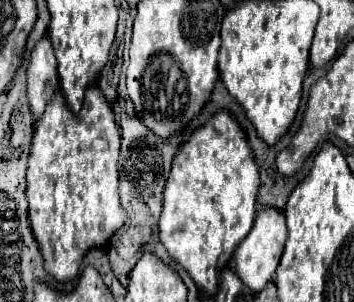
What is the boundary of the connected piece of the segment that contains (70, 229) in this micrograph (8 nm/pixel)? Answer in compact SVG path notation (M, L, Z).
M89 85L85 91L85 99L83 99L83 107L79 113L73 113L65 101L65 97L61 95L61 91L55 91L53 99L47 103L45 113L41 115L41 119L35 123L35 131L33 131L33 141L31 141L31 155L29 155L29 169L27 169L27 199L29 199L29 221L31 221L31 229L33 235L39 243L39 249L45 257L45 269L59 281L67 281L73 279L77 275L79 269L79 261L85 255L87 249L91 247L101 247L109 241L109 237L125 223L125 213L119 205L119 173L117 173L117 159L119 159L119 145L121 145L121 133L119 133L119 125L115 121L115 113L109 105L109 101L105 99L105 95L101 93L101 89L97 85Z

